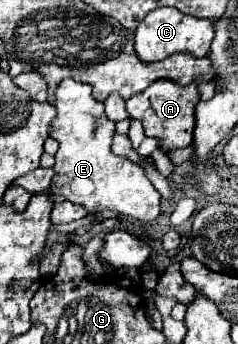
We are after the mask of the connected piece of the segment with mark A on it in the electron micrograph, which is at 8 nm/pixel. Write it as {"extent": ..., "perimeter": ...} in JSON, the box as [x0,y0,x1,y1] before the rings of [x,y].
{"extent":[127,80,201,150],"perimeter":[[[155,80],[149,88],[127,100],[127,112],[131,114],[131,118],[143,122],[147,136],[161,138],[163,150],[175,150],[175,148],[185,148],[193,142],[193,126],[195,126],[193,110],[199,100],[201,98],[197,92],[197,84],[189,84],[183,88],[169,80]]]}

